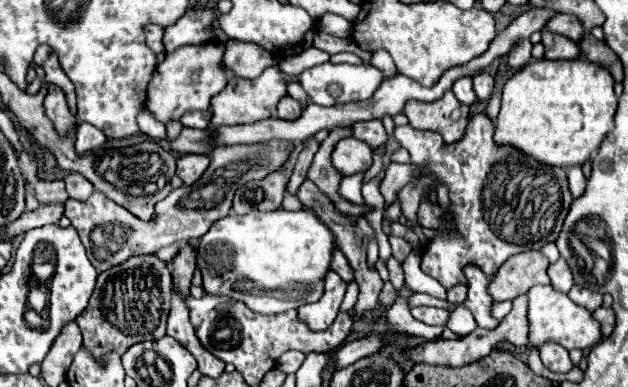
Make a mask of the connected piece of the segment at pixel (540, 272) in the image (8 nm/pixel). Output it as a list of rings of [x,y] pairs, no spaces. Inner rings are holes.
[[[539,251],[517,253],[497,269],[487,285],[487,293],[491,293],[493,301],[507,301],[527,293],[533,285],[549,285],[547,265],[547,257]]]

